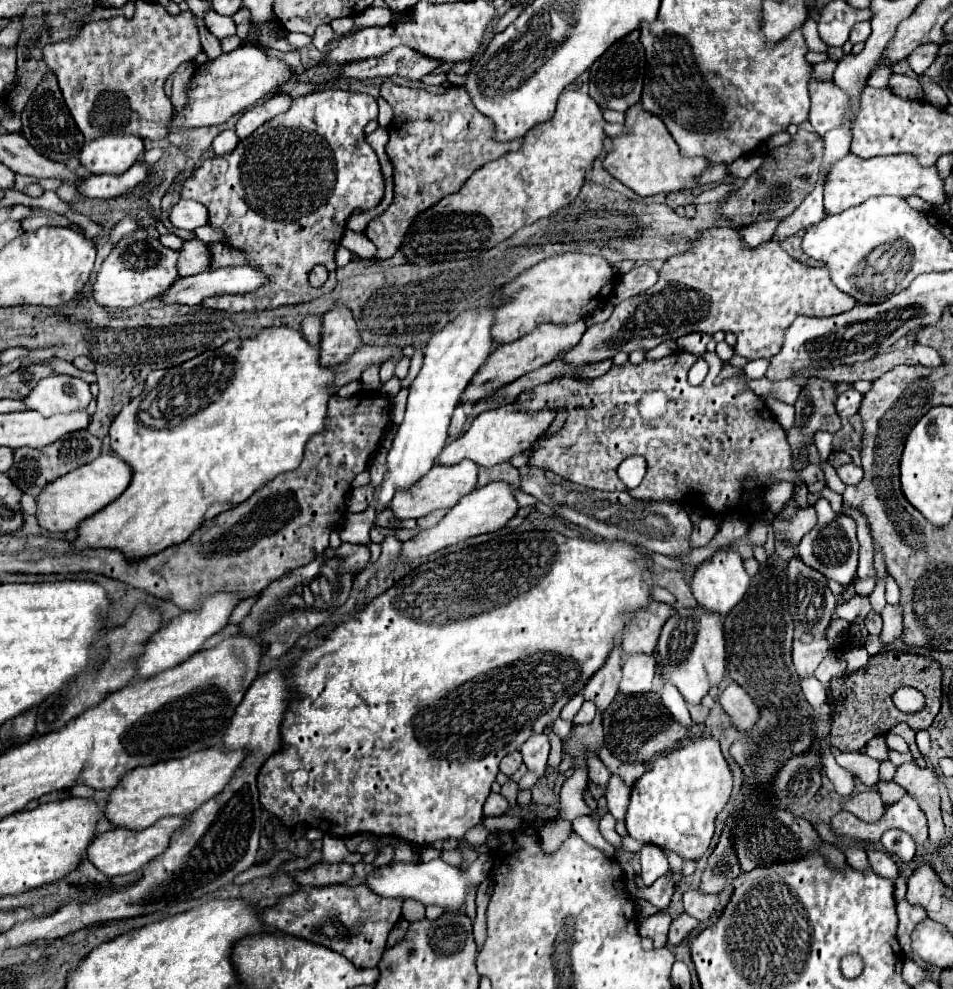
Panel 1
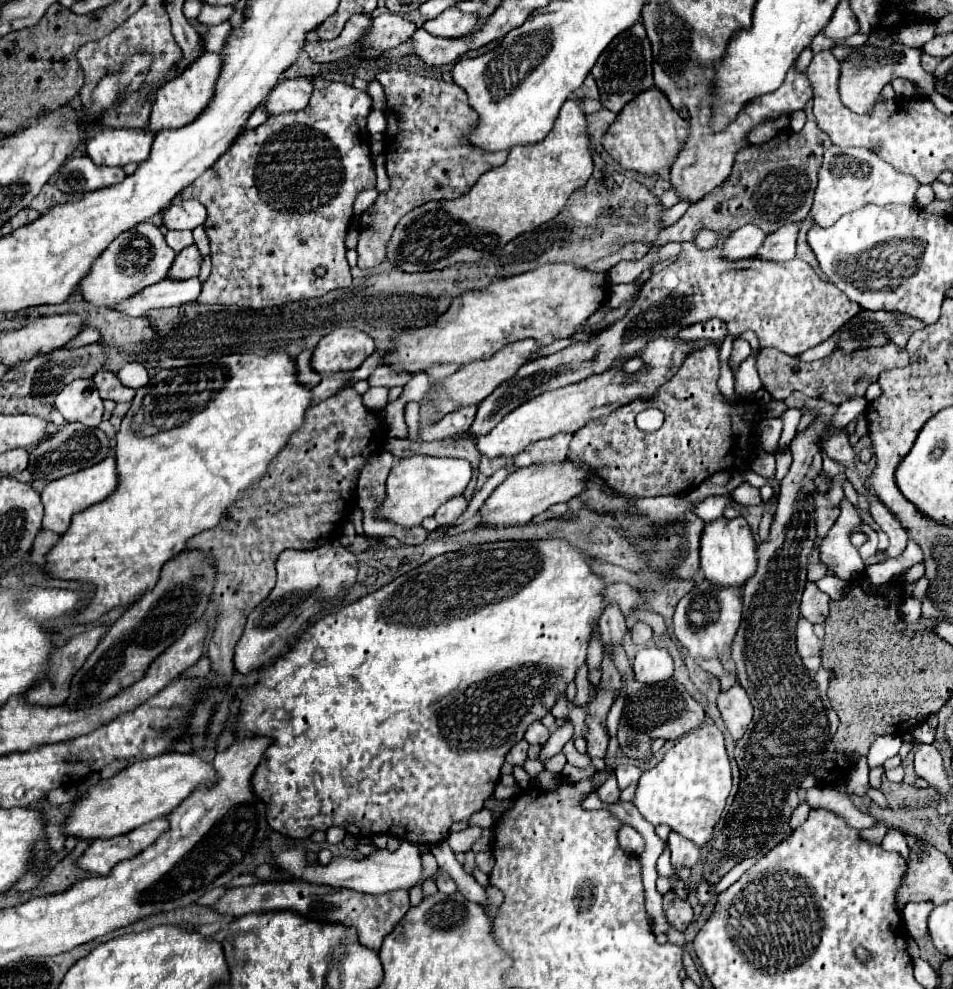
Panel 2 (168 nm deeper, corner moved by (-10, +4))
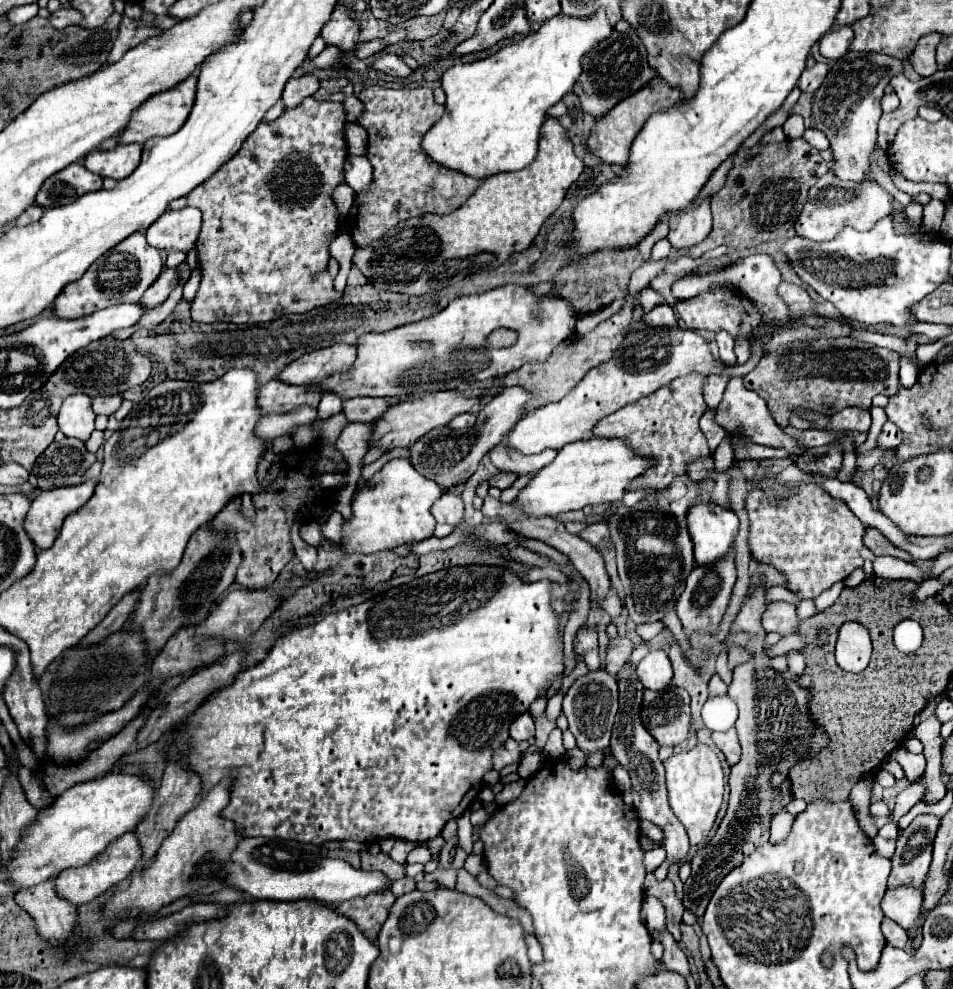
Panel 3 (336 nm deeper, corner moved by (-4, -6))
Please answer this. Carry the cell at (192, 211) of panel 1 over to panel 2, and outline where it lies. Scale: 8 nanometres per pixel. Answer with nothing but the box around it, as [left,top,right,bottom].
[163,199,207,229]

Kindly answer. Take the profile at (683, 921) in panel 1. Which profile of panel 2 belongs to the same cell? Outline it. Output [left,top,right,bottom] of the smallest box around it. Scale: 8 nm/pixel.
[663,891,693,931]

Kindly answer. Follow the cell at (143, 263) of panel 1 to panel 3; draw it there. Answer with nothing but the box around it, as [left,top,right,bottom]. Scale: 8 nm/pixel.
[51,231,163,319]

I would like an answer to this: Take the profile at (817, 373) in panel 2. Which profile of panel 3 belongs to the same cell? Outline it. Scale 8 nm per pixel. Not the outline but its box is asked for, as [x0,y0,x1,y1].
[743,337,899,429]

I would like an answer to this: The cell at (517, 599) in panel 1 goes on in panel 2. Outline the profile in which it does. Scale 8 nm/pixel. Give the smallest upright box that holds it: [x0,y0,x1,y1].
[235,539,607,845]

